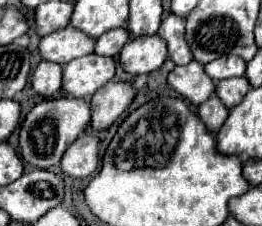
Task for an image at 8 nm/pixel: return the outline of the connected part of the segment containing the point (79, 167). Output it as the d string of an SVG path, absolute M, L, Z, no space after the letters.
M79 135L77 141L65 151L61 159L61 169L77 179L91 175L99 165L99 137L97 135Z

